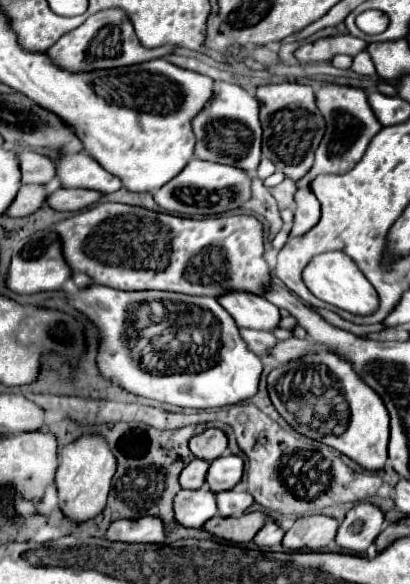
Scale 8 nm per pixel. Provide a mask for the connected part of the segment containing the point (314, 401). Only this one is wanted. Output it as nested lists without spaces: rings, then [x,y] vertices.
[[[316,347],[308,355],[272,369],[268,373],[268,395],[276,411],[298,433],[342,451],[366,469],[384,469],[390,435],[388,409],[342,355]]]

